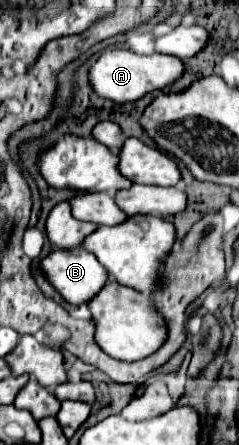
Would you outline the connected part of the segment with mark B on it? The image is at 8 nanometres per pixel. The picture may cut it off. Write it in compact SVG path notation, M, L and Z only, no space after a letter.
M80 246L68 250L52 250L48 256L40 260L40 270L46 276L46 280L60 292L60 296L76 306L84 304L90 296L94 296L94 292L98 292L98 288L102 288L102 284L108 280L108 274L100 266L100 262Z

